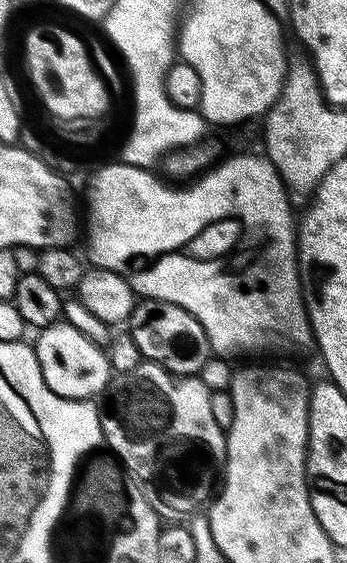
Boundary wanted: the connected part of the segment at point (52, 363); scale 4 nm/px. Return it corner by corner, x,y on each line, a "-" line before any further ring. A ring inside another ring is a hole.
65,321
51,323
43,328
34,340
38,365
46,385
59,397
70,399
95,399
103,396
108,381
114,372
108,361
108,352
103,346
95,344
85,333

